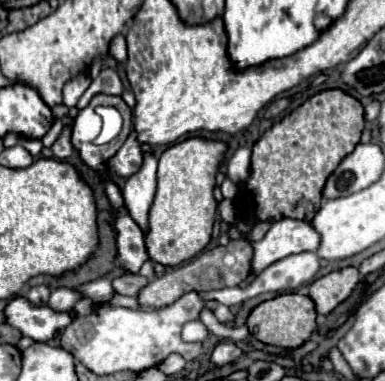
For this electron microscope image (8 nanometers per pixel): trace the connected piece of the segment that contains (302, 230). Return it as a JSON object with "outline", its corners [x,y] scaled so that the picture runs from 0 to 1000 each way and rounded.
{"outline":[[[774,575],[712,580],[686,627],[660,638],[655,711],[675,717],[712,685],[738,680],[758,664],[821,659],[826,643],[831,643],[831,617],[800,580],[774,580]]]}

